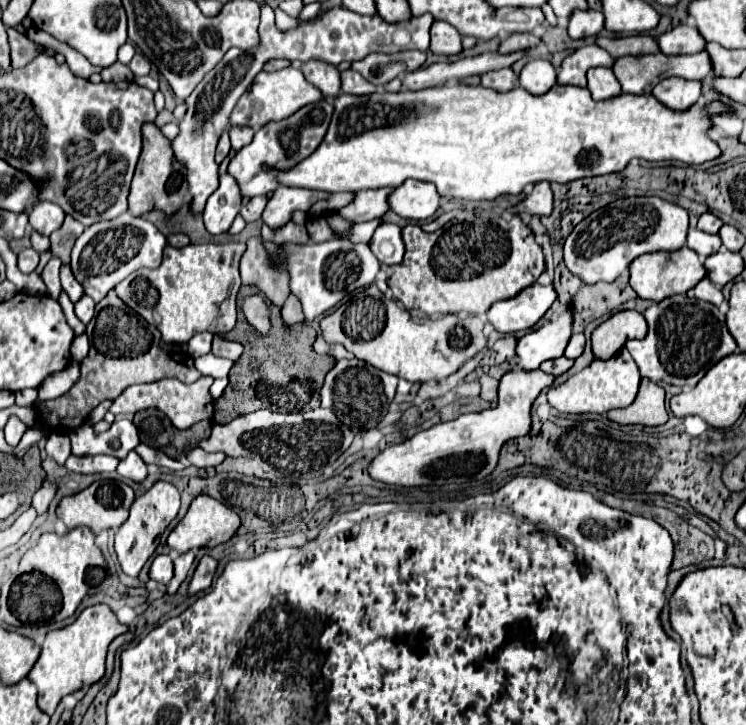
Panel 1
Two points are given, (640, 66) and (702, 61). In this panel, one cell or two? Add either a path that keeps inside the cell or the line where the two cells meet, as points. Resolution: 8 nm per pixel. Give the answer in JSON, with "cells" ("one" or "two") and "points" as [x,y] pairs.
{"cells":"one","points":[[671,64]]}

